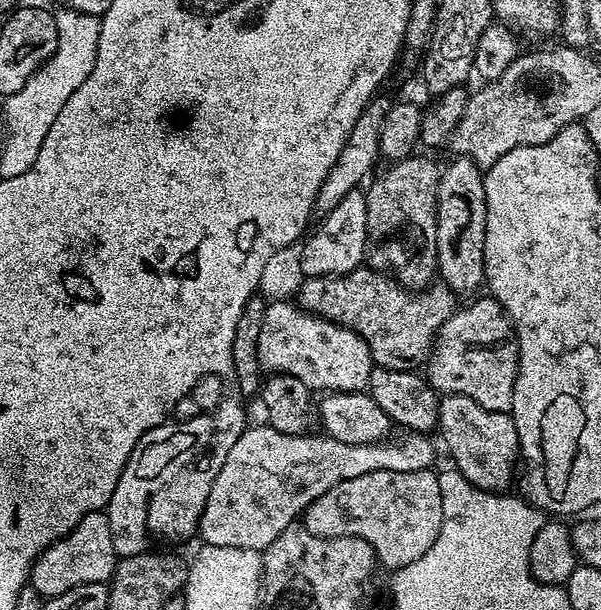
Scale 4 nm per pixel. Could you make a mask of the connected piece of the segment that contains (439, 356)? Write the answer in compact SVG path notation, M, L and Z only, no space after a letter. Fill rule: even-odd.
M491 295L478 296L469 306L458 308L456 313L439 327L433 342L433 351L427 362L427 380L432 389L438 394L467 395L479 403L479 407L487 407L487 411L499 411L512 414L515 399L515 379L519 367L519 347L517 346L517 332L513 330L513 323L505 313L505 308Z

